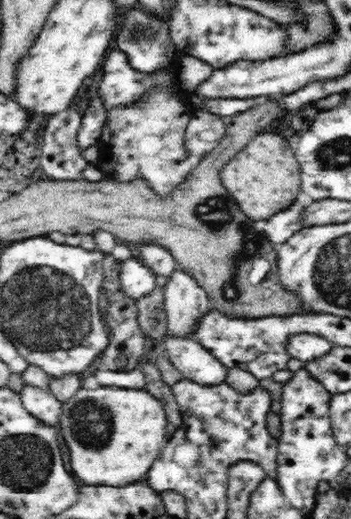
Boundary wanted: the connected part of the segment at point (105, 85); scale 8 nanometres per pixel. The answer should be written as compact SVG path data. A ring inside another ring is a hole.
M111 50L103 62L103 79L99 84L100 100L108 109L121 108L149 93L155 84L176 86L174 72L157 71L153 74L137 72L128 64L122 50Z

